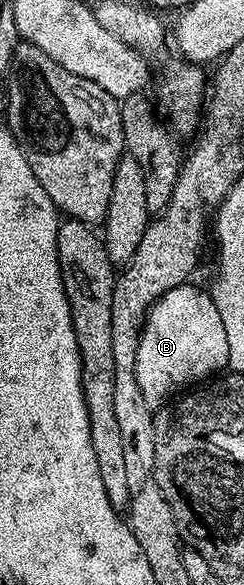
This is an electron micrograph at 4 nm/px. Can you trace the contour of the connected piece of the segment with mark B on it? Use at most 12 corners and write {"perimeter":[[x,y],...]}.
{"perimeter":[[193,283],[167,291],[137,352],[150,407],[220,374],[227,331]]}

